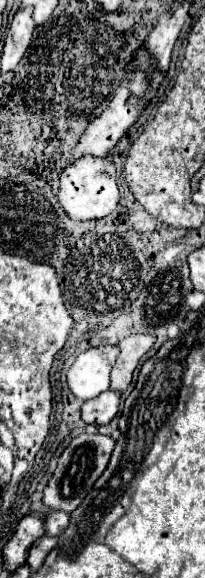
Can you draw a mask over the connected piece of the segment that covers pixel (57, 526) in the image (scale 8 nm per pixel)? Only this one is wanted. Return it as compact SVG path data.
M50 512L46 514L46 520L44 520L44 534L46 536L60 536L64 532L64 528L68 526L68 520L70 516L66 512Z

